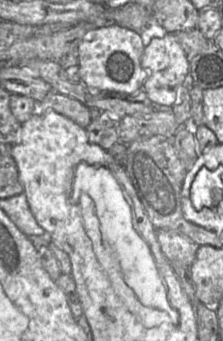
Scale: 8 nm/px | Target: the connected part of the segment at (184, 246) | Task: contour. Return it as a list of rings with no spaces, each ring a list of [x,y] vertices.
[[[157,229],[156,235],[161,250],[173,269],[192,266],[199,245],[169,229]]]

